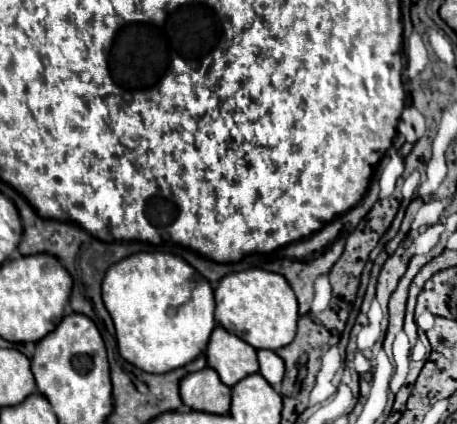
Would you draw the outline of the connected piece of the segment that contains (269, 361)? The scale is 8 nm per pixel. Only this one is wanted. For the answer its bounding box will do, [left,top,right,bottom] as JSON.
[257,351,285,389]

